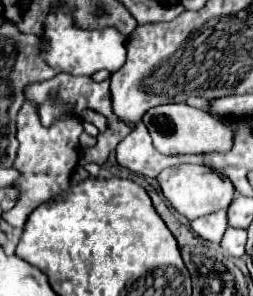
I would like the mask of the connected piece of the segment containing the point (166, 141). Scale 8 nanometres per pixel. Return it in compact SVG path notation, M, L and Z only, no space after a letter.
M172 103L154 107L144 115L144 125L150 131L154 147L164 155L202 155L202 153L226 153L234 145L236 129L202 109L190 107L186 103Z

